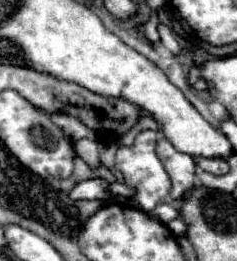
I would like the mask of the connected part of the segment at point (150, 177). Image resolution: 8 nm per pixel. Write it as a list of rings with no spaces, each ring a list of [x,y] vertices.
[[[142,131],[134,147],[120,149],[120,171],[128,185],[136,187],[136,201],[142,209],[152,211],[170,193],[170,177],[156,155],[158,133]]]

